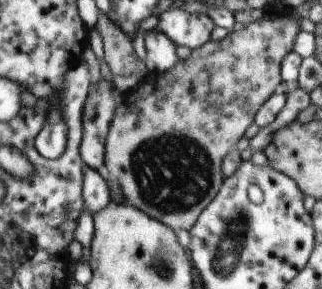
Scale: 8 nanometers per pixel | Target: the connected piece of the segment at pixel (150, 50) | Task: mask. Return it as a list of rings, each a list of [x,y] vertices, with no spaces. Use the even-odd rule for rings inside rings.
[[[150,30],[145,36],[145,49],[147,57],[143,62],[149,73],[167,73],[179,60],[175,44],[165,34],[156,30]]]

